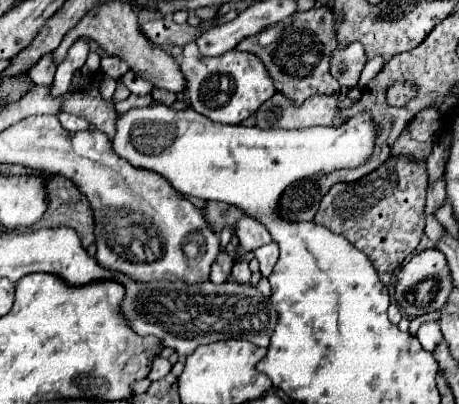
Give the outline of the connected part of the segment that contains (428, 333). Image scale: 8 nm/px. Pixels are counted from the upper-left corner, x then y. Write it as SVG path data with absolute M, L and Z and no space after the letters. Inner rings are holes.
M430 322L430 324L420 326L416 337L424 350L432 352L438 346L438 340L442 340L443 335L440 332L440 326L436 322Z

